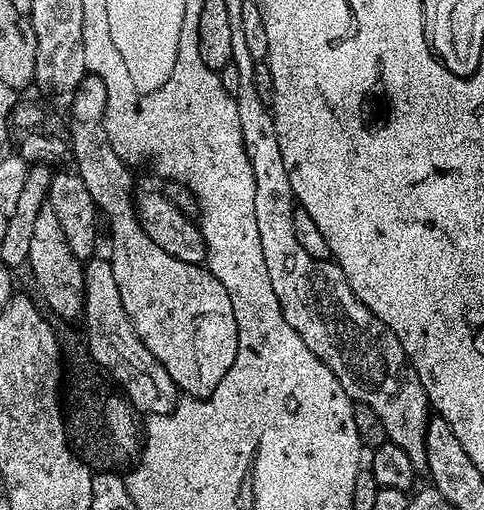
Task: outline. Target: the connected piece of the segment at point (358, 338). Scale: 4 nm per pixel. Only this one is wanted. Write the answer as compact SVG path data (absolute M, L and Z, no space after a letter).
M244 75L240 79L240 89L236 96L238 100L238 112L240 113L240 129L244 133L244 145L246 156L250 158L252 165L252 177L256 181L256 229L260 233L260 249L264 249L264 262L268 264L268 277L272 277L272 287L276 289L276 297L280 301L280 309L300 333L300 337L324 365L336 373L340 385L347 391L350 398L366 403L372 409L376 409L376 417L386 430L386 438L389 442L400 445L404 453L408 453L408 461L414 467L415 472L422 473L427 470L426 466L426 424L432 418L432 408L426 402L426 394L420 385L420 377L415 373L414 367L407 359L400 341L390 330L369 311L362 302L352 293L344 273L337 263L330 259L314 259L304 249L300 249L300 241L296 241L296 229L294 228L294 213L296 200L290 192L288 173L284 169L284 161L280 157L280 141L276 141L276 129L274 128L274 116L271 108L263 103L256 93L256 83L253 76Z

